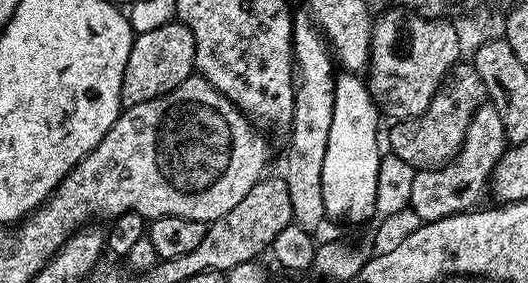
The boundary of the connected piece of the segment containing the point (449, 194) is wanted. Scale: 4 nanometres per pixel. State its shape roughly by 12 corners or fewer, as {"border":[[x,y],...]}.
{"border":[[489,105],[444,167],[416,170],[410,213],[423,223],[476,210],[508,146]]}

